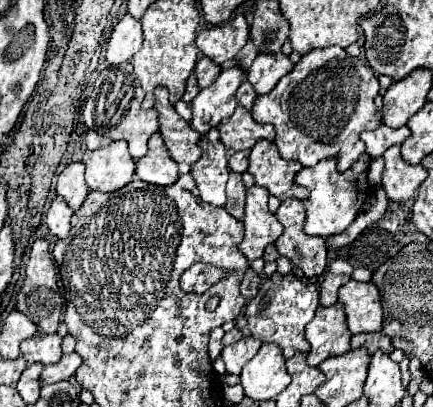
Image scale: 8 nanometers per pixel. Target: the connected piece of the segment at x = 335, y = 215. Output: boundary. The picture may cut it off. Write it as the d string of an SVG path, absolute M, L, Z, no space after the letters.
M363 154L349 170L337 170L337 158L325 158L317 162L313 168L301 168L295 174L295 184L305 186L309 190L309 198L305 202L305 224L303 230L309 236L333 236L341 234L359 214L363 202L369 196L369 154Z

